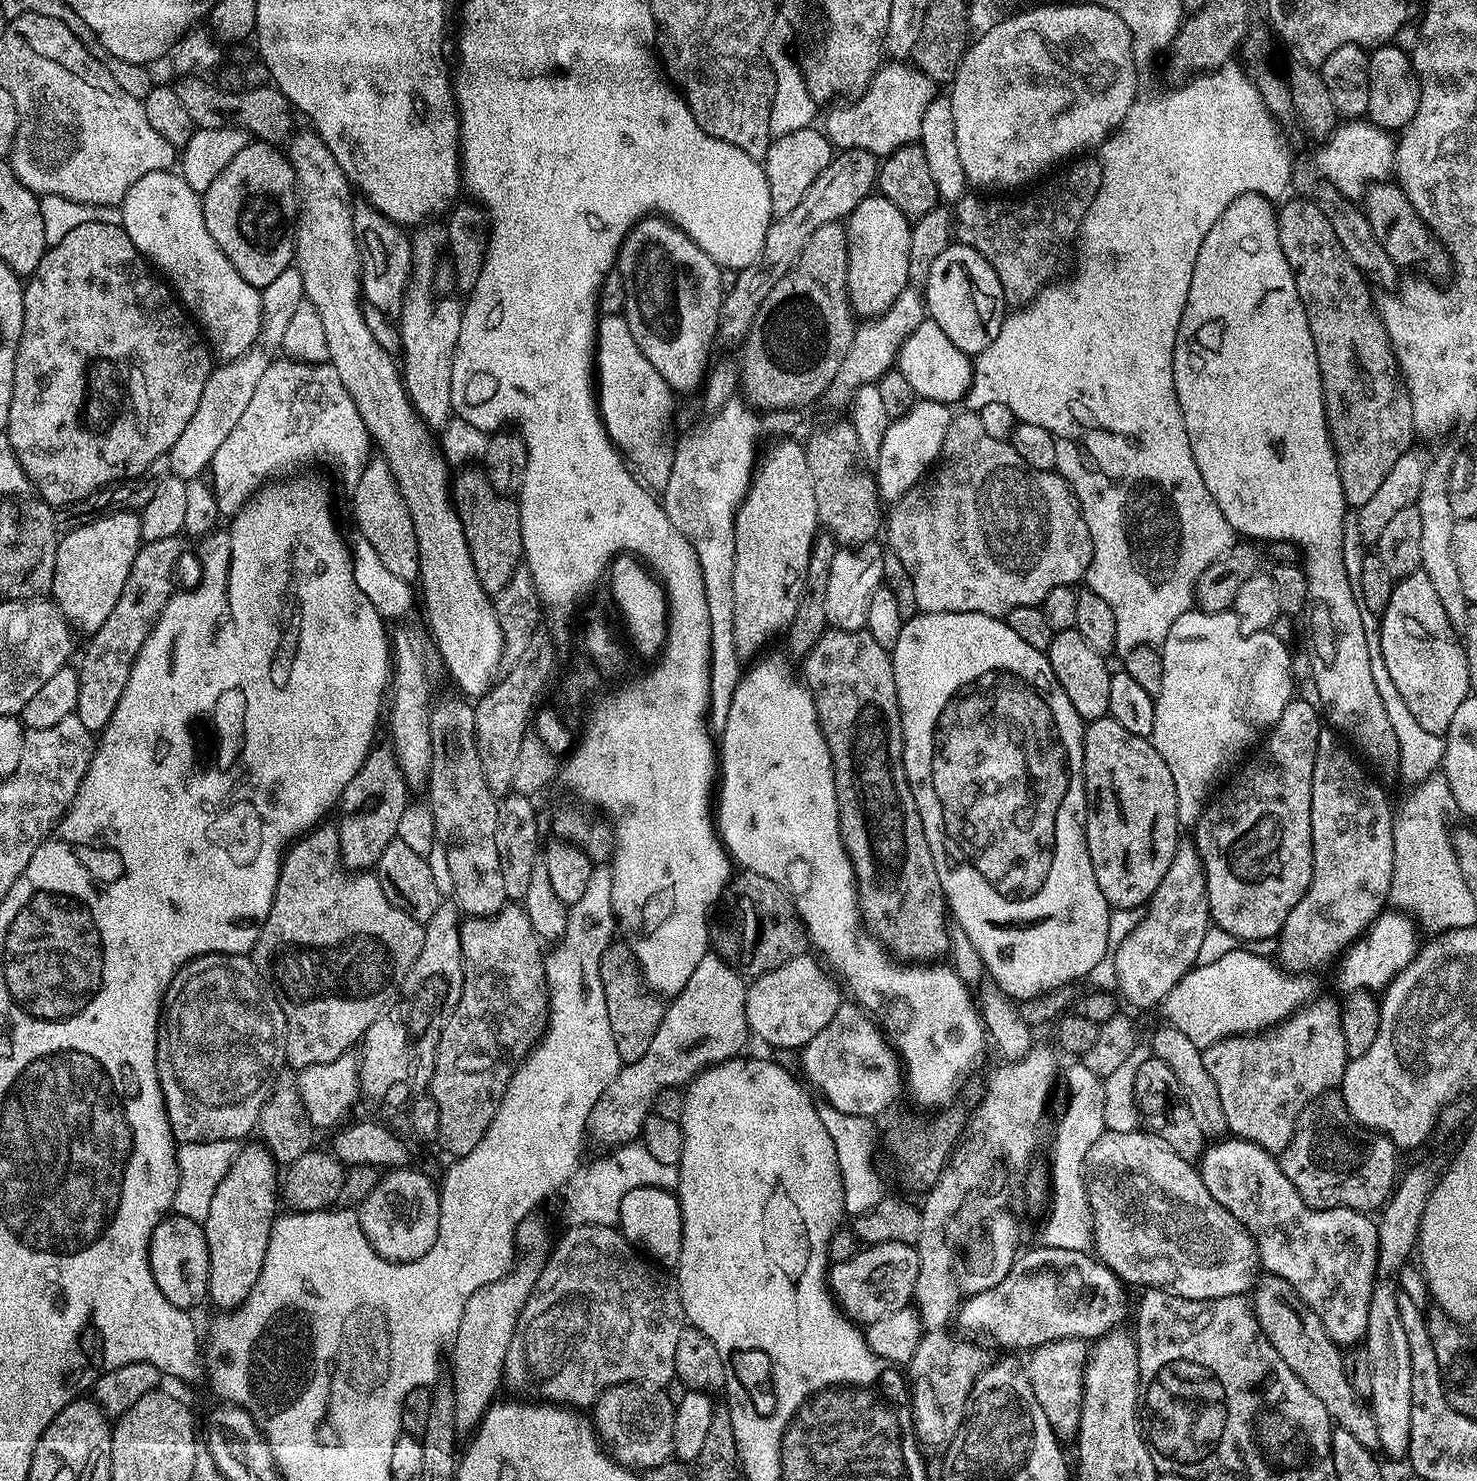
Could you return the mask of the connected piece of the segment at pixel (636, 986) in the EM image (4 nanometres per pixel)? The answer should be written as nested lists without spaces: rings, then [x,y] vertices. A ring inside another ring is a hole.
[[[614,942],[606,946],[600,959],[600,973],[602,990],[606,994],[606,1010],[610,1014],[610,1030],[614,1034],[618,1054],[624,1064],[633,1064],[646,1054],[646,1050],[650,1050],[650,1041],[662,1022],[665,1005],[661,997],[644,983],[638,958],[627,943]]]

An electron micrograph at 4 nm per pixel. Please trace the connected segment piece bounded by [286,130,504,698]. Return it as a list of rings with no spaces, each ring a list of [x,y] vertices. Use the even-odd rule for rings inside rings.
[[[297,131],[286,148],[288,161],[292,163],[292,169],[296,175],[298,189],[298,227],[294,264],[302,274],[304,299],[313,304],[319,317],[322,318],[329,350],[327,363],[332,364],[335,370],[338,370],[343,385],[349,390],[350,397],[353,398],[354,405],[357,406],[365,422],[373,445],[378,449],[379,455],[389,464],[397,480],[398,490],[402,492],[402,498],[405,499],[406,507],[410,510],[420,555],[418,584],[424,587],[422,604],[424,600],[424,612],[428,615],[428,628],[432,631],[433,638],[436,639],[436,648],[440,651],[449,674],[461,688],[459,691],[465,697],[479,698],[492,687],[501,671],[500,664],[502,665],[504,660],[504,635],[496,617],[496,605],[493,597],[482,586],[482,582],[478,582],[478,570],[474,570],[474,558],[470,558],[470,546],[466,542],[460,516],[456,513],[456,503],[452,501],[450,472],[448,476],[449,465],[438,455],[433,433],[416,413],[406,394],[401,365],[397,361],[396,364],[392,361],[393,353],[387,352],[378,344],[377,339],[370,334],[370,329],[366,326],[366,319],[363,318],[360,251],[356,245],[352,221],[354,189],[348,183],[342,166],[338,166],[334,154],[330,154],[330,150],[322,142],[322,138],[316,135],[315,131],[307,131]]]

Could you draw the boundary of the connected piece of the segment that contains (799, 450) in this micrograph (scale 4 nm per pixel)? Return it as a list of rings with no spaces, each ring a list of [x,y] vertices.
[[[784,440],[776,445],[767,456],[764,464],[759,465],[755,471],[754,477],[748,486],[748,492],[745,495],[740,508],[737,510],[736,522],[734,524],[734,642],[737,648],[737,654],[740,658],[746,656],[755,657],[760,647],[767,642],[771,636],[776,636],[785,631],[794,618],[794,610],[798,610],[800,595],[804,592],[804,579],[806,578],[806,566],[810,566],[810,550],[812,542],[818,531],[818,521],[816,518],[816,503],[814,502],[814,486],[810,482],[810,466],[806,462],[804,453],[805,445],[803,443],[795,444],[792,440]]]

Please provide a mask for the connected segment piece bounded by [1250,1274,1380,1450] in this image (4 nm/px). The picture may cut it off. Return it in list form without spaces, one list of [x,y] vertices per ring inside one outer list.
[[[1271,1274],[1265,1275],[1255,1285],[1250,1299],[1252,1308],[1256,1311],[1256,1320],[1266,1338],[1272,1343],[1274,1350],[1278,1350],[1282,1362],[1286,1362],[1286,1366],[1294,1370],[1306,1390],[1310,1390],[1310,1394],[1314,1394],[1314,1398],[1318,1398],[1318,1402],[1326,1406],[1333,1425],[1342,1430],[1350,1430],[1350,1434],[1354,1434],[1354,1438],[1358,1438],[1362,1446],[1379,1449],[1378,1426],[1376,1419],[1372,1417],[1372,1409],[1350,1386],[1344,1369],[1345,1353],[1341,1345],[1332,1341],[1318,1314],[1310,1310],[1308,1303],[1301,1300],[1287,1282]]]

